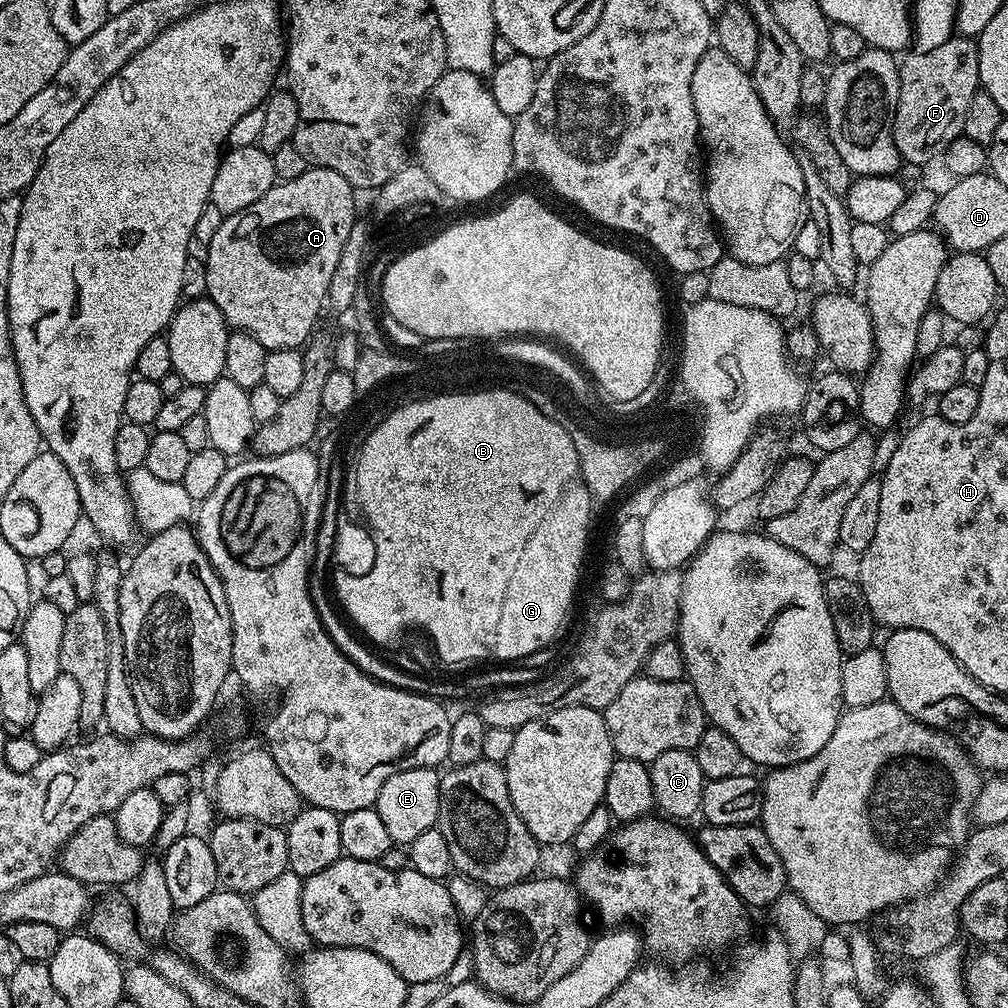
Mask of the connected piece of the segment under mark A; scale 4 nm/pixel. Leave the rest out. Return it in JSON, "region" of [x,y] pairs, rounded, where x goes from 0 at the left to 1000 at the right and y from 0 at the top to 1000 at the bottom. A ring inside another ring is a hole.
{"region":[[[310,165],[300,177],[275,181],[252,204],[244,204],[244,208],[217,219],[219,222],[206,242],[202,282],[206,285],[205,297],[220,308],[226,322],[235,329],[256,335],[267,347],[305,342],[317,313],[317,305],[322,305],[331,264],[335,264],[339,256],[339,244],[343,244],[347,228],[355,221],[353,194],[339,173]]]}

